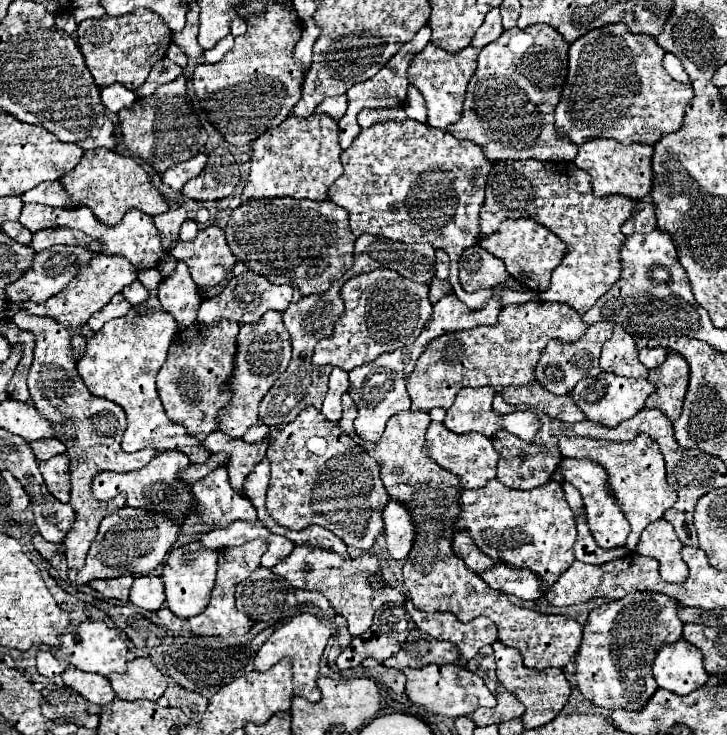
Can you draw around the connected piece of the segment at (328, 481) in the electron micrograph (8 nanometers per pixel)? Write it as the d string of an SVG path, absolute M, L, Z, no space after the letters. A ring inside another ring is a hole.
M305 407L283 429L269 431L267 441L271 483L265 501L269 515L295 531L313 523L321 525L349 547L367 551L383 529L381 513L389 501L379 477L381 465L315 407Z

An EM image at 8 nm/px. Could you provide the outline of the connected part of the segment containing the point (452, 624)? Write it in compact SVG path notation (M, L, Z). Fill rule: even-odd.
M409 599L405 601L405 609L409 611L417 629L429 633L435 639L445 639L455 643L461 653L459 659L461 665L469 661L483 645L491 645L497 641L497 627L487 617L477 617L469 623L461 623L453 613L419 611Z

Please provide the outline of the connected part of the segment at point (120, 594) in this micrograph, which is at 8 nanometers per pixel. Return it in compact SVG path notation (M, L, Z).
M121 575L115 579L93 579L89 585L103 597L103 599L115 599L121 603L129 601L129 589L131 589L133 577L131 575Z

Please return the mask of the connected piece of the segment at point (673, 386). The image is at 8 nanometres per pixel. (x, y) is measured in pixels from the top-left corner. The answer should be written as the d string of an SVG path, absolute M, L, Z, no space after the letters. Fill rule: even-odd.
M671 351L663 365L659 365L655 371L649 371L649 381L655 383L657 391L647 399L645 407L661 409L671 421L677 421L687 391L687 379L687 361Z

